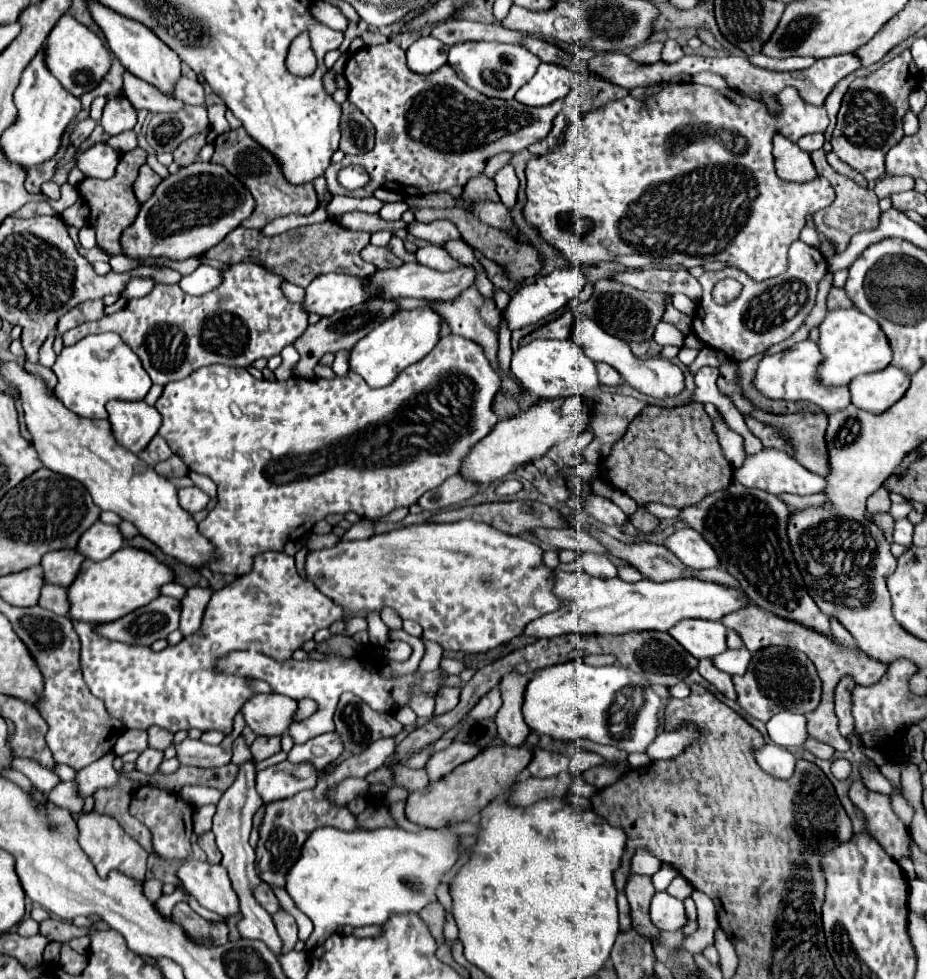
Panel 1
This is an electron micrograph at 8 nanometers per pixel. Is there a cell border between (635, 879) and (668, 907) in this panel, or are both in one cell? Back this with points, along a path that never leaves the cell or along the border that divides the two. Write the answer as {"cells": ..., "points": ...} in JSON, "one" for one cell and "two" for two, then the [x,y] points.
{"cells":"two","points":[[657,892],[657,894],[653,897],[653,900],[651,901],[649,913],[650,920],[652,920],[654,926],[659,930],[659,933]]}

